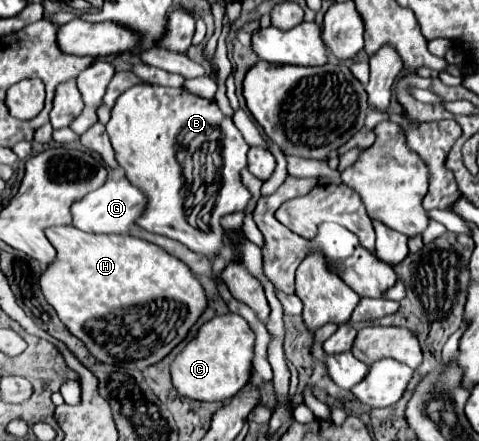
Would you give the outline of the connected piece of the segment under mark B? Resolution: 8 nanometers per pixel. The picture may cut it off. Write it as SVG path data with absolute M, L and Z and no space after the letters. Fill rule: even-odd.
M141 83L133 89L127 89L117 99L115 107L111 109L107 133L115 149L119 167L125 171L125 177L133 185L137 185L147 197L145 209L137 219L137 225L149 233L175 239L205 257L219 255L225 249L219 219L225 213L243 211L249 201L249 191L239 179L241 169L247 165L249 145L245 143L235 123L219 111L217 103L197 97L183 87L173 89Z

